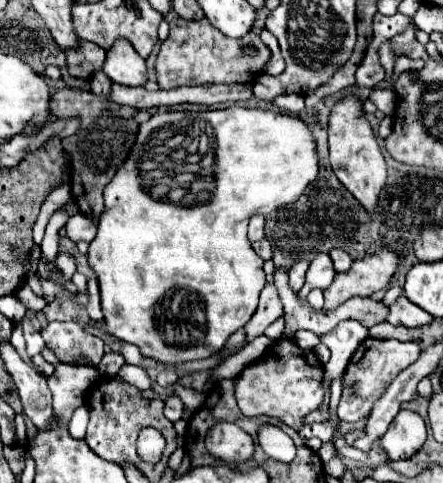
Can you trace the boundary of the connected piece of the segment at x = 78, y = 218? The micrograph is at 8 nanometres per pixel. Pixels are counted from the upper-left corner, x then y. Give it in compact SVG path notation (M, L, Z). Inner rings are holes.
M76 212L66 222L66 234L72 242L90 242L96 236L96 226L86 214Z

